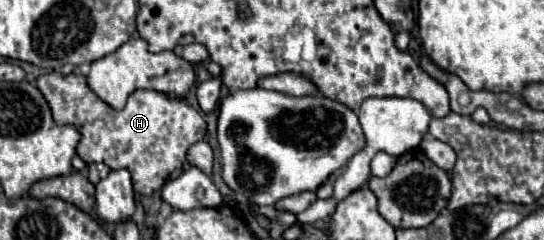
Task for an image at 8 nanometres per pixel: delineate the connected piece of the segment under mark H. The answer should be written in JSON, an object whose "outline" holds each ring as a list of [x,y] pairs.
{"outline":[[[47,73],[37,79],[37,87],[45,95],[53,119],[59,125],[75,125],[81,131],[77,155],[85,163],[105,163],[109,169],[127,169],[133,189],[141,195],[151,195],[161,189],[167,175],[183,167],[187,149],[201,141],[207,123],[187,99],[169,97],[161,91],[137,89],[129,95],[127,105],[117,111],[103,103],[87,85],[83,75]]]}

